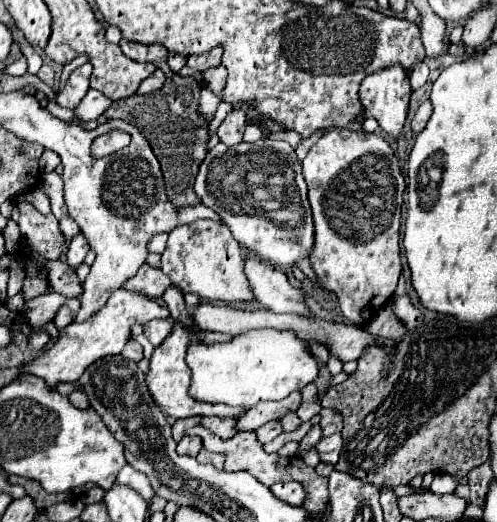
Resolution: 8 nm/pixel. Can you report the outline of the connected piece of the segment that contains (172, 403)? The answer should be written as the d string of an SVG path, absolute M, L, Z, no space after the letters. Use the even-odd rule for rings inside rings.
M175 324L175 330L171 336L155 348L149 370L147 370L147 388L151 392L151 398L155 404L163 410L163 414L169 420L179 420L179 418L189 418L189 416L233 416L237 418L243 414L241 408L231 408L231 406L205 406L201 402L193 402L189 398L187 388L189 388L189 366L185 366L185 346L189 344L189 338L197 338L197 330L187 330L181 328L181 324Z

